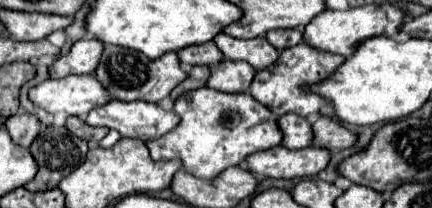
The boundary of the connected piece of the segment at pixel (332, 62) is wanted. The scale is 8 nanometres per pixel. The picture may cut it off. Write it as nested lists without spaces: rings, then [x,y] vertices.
[[[297,44],[295,48],[283,50],[275,66],[257,72],[257,76],[255,76],[253,84],[251,84],[251,94],[263,106],[271,108],[271,112],[275,112],[275,116],[283,116],[283,114],[289,114],[289,112],[295,112],[299,116],[319,114],[319,110],[327,104],[325,98],[319,96],[319,94],[313,94],[313,92],[303,90],[303,86],[317,84],[321,80],[331,78],[333,72],[343,62],[345,62],[345,58],[339,56],[339,54],[323,52],[323,50],[317,50],[317,48],[309,46],[309,44]]]

